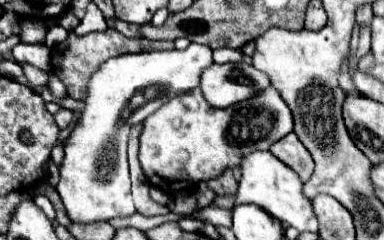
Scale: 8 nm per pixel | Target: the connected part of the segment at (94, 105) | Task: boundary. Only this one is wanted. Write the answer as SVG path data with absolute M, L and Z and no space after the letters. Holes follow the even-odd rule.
M189 44L189 48L185 50L171 50L171 52L139 52L139 54L121 54L121 56L115 56L111 60L107 60L89 80L87 84L87 96L83 98L83 116L81 116L81 122L77 122L77 126L73 128L73 132L69 134L69 138L65 140L65 156L61 160L61 166L59 166L59 186L57 186L57 192L67 208L67 214L73 222L99 222L99 220L111 220L115 216L131 216L135 214L135 208L133 208L133 198L131 198L131 184L129 184L129 164L127 164L127 124L129 126L135 126L135 124L141 124L149 114L153 114L161 104L165 104L167 100L171 100L173 96L181 94L181 92L187 92L187 90L193 90L199 86L199 78L201 78L201 72L211 66L213 58L211 58L211 48L209 46L203 46L203 44ZM107 156L107 160L113 160L113 170L105 170L103 168L103 162L101 158Z

